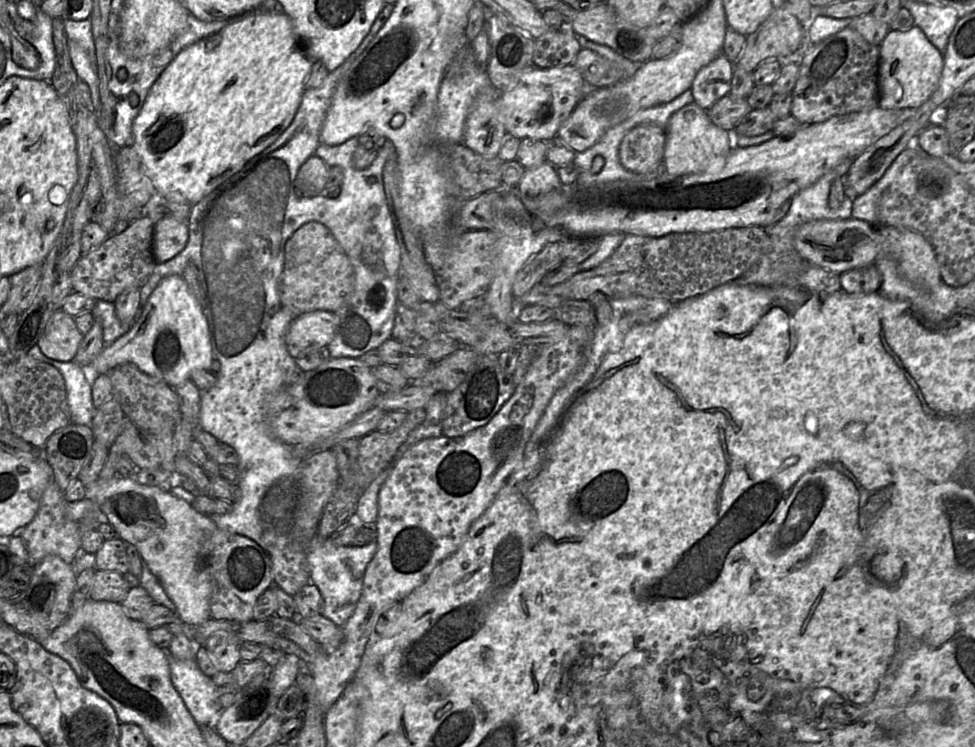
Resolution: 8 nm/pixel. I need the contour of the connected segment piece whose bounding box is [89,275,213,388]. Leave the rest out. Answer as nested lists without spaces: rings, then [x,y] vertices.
[[[169,275],[163,278],[154,289],[146,304],[134,319],[130,330],[113,344],[104,346],[89,366],[99,374],[109,374],[116,366],[132,363],[142,371],[157,377],[171,387],[191,379],[193,371],[210,366],[213,358],[207,318],[193,292],[182,275]]]

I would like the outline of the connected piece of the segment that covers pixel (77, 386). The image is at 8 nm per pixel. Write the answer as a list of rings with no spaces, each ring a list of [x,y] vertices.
[[[38,345],[30,348],[27,354],[35,360],[53,365],[62,374],[67,391],[71,424],[90,425],[96,408],[92,396],[93,384],[90,382],[87,370],[74,360],[59,361],[48,358]]]

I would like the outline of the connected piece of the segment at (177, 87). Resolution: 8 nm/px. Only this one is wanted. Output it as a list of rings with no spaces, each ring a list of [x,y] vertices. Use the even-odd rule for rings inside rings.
[[[281,9],[278,11],[254,11],[229,21],[220,31],[211,34],[183,49],[161,73],[151,87],[149,94],[133,123],[132,147],[140,158],[144,173],[155,188],[156,198],[178,193],[189,204],[196,204],[221,184],[239,173],[255,156],[274,143],[290,126],[305,92],[305,81],[313,61],[304,54],[294,33],[292,19]]]

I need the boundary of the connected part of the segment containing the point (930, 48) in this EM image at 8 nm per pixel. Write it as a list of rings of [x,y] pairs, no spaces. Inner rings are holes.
[[[918,26],[906,30],[890,29],[879,45],[879,106],[883,109],[906,109],[922,106],[938,88],[943,70],[943,53]]]

